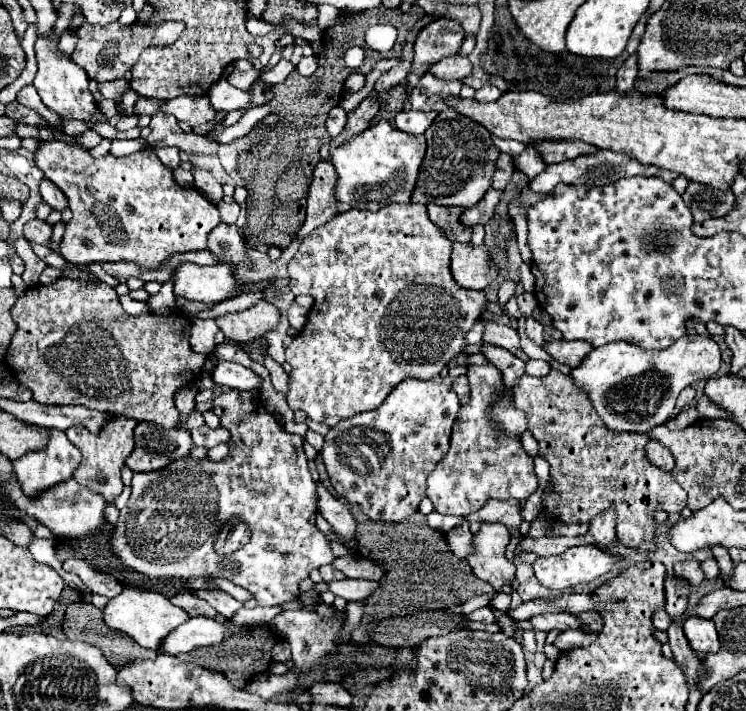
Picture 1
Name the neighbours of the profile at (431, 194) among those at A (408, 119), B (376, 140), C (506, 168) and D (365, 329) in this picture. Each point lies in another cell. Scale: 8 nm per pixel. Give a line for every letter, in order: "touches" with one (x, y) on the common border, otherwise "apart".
A: touches (431, 123)
B: touches (419, 167)
C: touches (494, 170)
D: touches (418, 203)

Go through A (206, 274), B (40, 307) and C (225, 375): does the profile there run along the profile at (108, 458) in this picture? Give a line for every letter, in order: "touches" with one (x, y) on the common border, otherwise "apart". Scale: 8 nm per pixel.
A: apart
B: touches (124, 415)
C: apart

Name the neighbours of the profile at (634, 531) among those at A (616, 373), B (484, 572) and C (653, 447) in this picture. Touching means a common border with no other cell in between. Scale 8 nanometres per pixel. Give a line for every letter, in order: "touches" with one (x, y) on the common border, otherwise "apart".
A: touches (598, 415)
B: apart
C: touches (650, 462)

